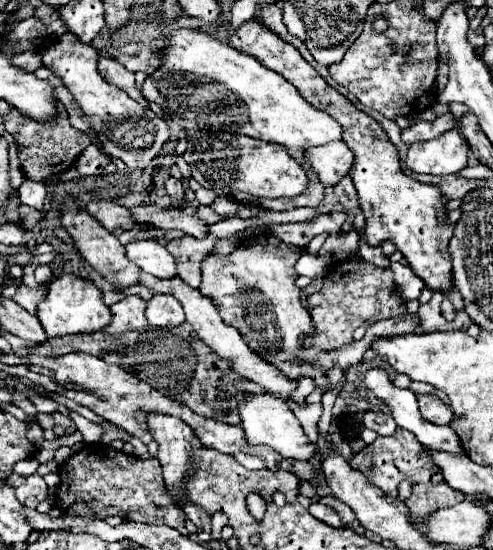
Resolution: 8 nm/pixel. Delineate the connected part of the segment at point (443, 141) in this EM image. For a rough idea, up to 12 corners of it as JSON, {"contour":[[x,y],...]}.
{"contour":[[459,129],[413,143],[405,165],[451,175],[467,167],[469,143]]}

